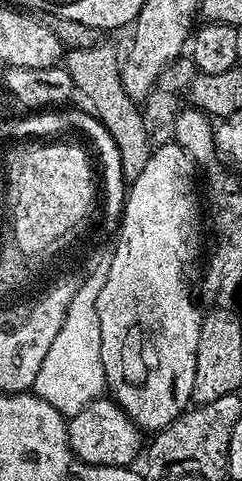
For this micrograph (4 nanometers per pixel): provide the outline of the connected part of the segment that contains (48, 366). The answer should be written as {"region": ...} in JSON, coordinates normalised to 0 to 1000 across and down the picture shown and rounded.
{"region":[[[459,518],[405,522],[372,545],[372,572],[335,580],[306,605],[298,642],[273,667],[273,684],[231,694],[215,707],[215,723],[174,771],[149,773],[132,811],[165,832],[198,832],[215,848],[240,852],[240,827],[281,827],[281,786],[289,786],[289,863],[364,848],[380,832],[426,825],[438,811],[438,775],[430,748],[413,740],[413,657],[405,655],[405,617],[413,599],[430,599],[430,582],[446,574],[446,557],[463,549]]]}

